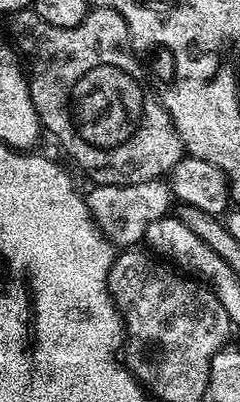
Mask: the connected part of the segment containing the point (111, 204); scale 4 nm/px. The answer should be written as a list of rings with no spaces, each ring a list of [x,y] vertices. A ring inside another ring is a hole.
[[[159,178],[148,182],[135,184],[100,184],[91,187],[91,192],[85,193],[86,207],[94,218],[97,231],[101,233],[111,245],[122,250],[129,249],[137,240],[141,241],[146,235],[146,227],[151,220],[158,220],[167,215],[172,208],[172,193],[169,183]]]

